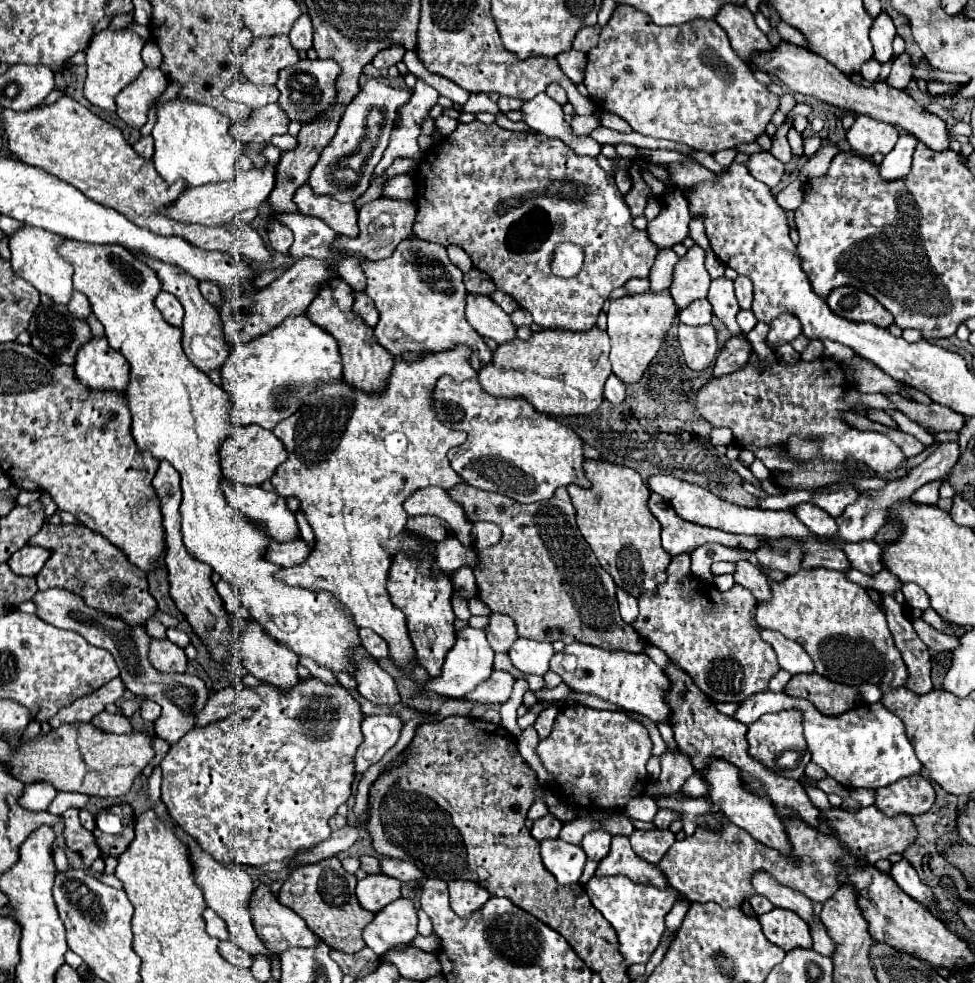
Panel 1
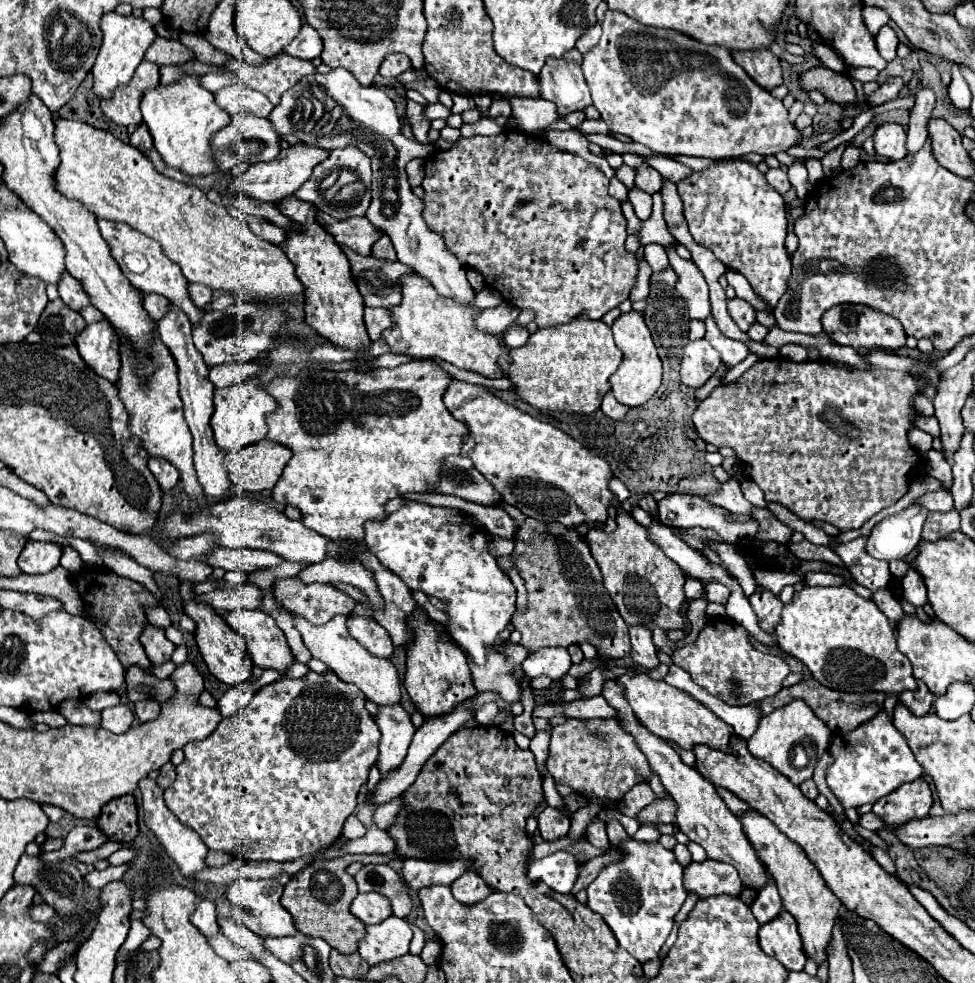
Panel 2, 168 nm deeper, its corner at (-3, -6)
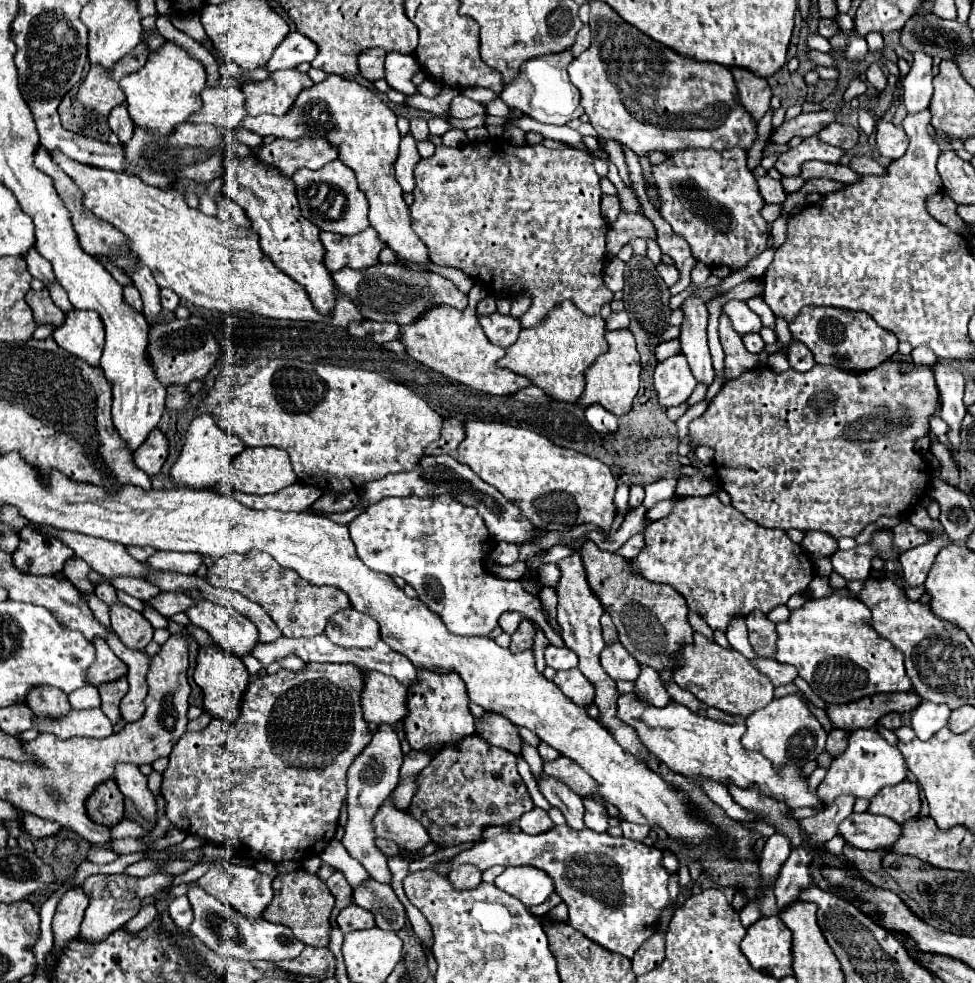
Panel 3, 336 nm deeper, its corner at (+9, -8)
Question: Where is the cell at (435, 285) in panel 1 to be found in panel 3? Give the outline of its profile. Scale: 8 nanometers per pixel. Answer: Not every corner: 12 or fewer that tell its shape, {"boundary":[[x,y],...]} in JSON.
{"boundary":[[476,306],[436,307],[402,327],[418,363],[490,395],[532,385],[500,369]]}

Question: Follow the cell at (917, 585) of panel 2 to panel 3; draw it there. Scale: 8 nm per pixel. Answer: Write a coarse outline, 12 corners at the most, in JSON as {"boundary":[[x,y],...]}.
{"boundary":[[944,535],[900,555],[908,585],[922,585],[950,541]]}

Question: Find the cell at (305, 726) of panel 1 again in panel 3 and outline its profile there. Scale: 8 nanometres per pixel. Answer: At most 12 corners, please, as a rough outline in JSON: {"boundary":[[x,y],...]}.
{"boundary":[[364,669],[258,675],[172,749],[172,825],[320,855],[372,739]]}

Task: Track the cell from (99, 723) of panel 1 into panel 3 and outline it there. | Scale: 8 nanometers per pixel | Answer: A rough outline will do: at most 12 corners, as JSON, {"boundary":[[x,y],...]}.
{"boundary":[[36,685],[26,705],[44,717],[64,717],[68,695]]}

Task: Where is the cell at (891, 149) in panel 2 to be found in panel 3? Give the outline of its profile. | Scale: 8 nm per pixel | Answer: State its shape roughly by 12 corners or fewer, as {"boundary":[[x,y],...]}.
{"boundary":[[878,123],[878,151],[900,159],[908,137],[900,125]]}

